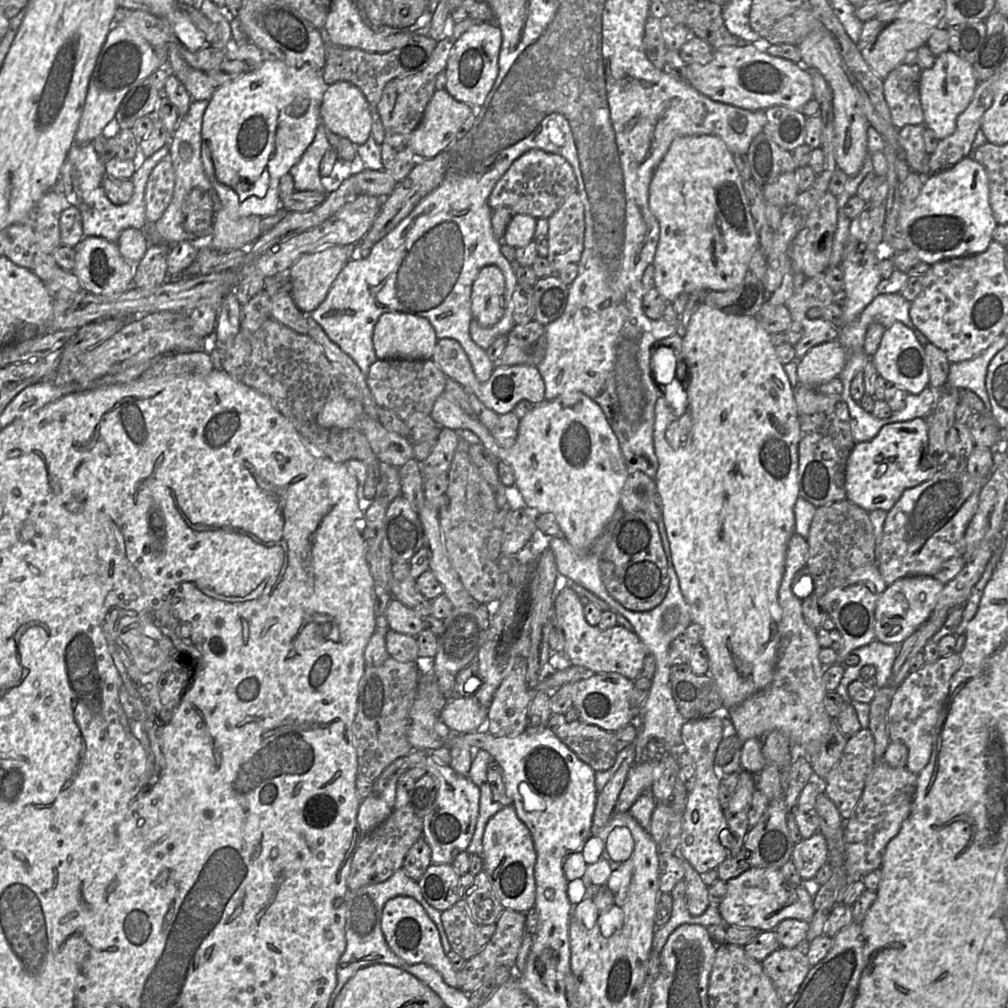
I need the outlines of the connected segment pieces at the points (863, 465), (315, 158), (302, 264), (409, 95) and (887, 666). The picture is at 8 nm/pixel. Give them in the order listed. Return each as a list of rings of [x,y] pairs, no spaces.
[[[917,417],[909,421],[884,425],[869,441],[855,443],[846,462],[846,499],[866,511],[889,511],[904,490],[915,487],[938,471],[927,466],[928,425],[926,419]]]
[[[320,124],[315,137],[303,153],[300,160],[290,169],[297,191],[327,191],[327,180],[319,173],[321,160],[326,151],[333,147],[327,139],[327,129]]]
[[[354,244],[321,247],[316,251],[303,254],[291,266],[289,269],[291,295],[299,310],[309,314],[323,302],[343,266],[352,258],[354,247]]]
[[[444,37],[437,42],[430,61],[423,70],[416,74],[394,78],[385,85],[381,99],[377,105],[377,111],[385,132],[410,134],[418,126],[429,101],[436,91],[436,77],[447,66],[454,42],[453,38]]]
[[[873,640],[869,644],[851,651],[859,657],[862,665],[872,665],[876,669],[876,689],[886,686],[892,675],[892,668],[899,653],[899,645],[884,644]]]

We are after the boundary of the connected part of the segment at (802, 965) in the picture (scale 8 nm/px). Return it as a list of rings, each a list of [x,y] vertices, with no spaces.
[[[779,947],[761,964],[784,1005],[794,999],[811,968],[806,952],[799,947]]]

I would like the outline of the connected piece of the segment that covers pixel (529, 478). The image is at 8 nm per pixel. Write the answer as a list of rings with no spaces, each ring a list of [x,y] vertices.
[[[443,392],[435,401],[430,413],[432,419],[451,430],[467,429],[475,433],[481,444],[498,460],[506,462],[514,474],[514,486],[527,508],[536,514],[551,514],[558,523],[561,535],[577,552],[587,552],[603,532],[606,524],[620,506],[620,497],[627,478],[618,439],[600,406],[581,392],[565,393],[554,400],[544,400],[519,421],[517,439],[511,448],[500,447],[491,433],[469,416]]]

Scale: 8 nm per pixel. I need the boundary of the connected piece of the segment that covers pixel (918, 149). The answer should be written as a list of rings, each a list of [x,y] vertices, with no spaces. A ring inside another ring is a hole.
[[[924,124],[906,125],[899,129],[900,145],[905,152],[905,160],[910,169],[921,176],[929,175],[929,170],[921,170],[924,169],[924,164],[930,156],[925,149],[923,137],[925,129]]]

